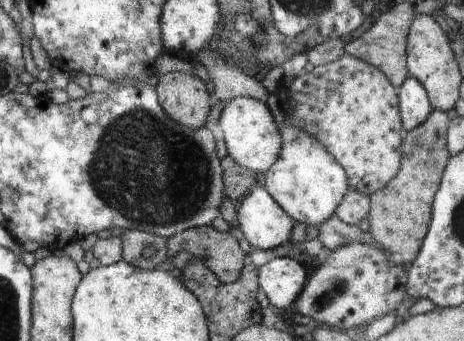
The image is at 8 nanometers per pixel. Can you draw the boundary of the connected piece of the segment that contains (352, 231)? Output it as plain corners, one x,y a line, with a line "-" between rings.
336,213
317,228
319,229
318,238
327,253
332,253
336,248
350,244
350,242
374,243
368,232
363,232
359,226
342,222

